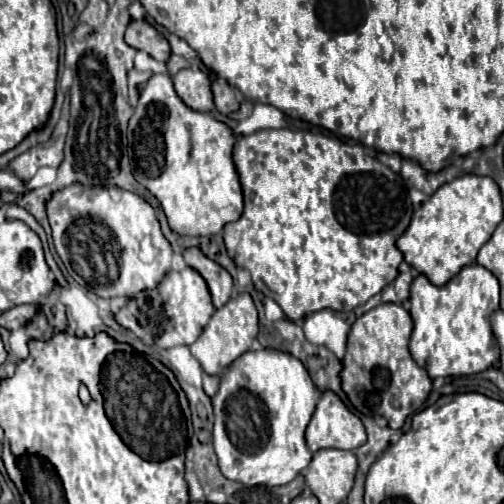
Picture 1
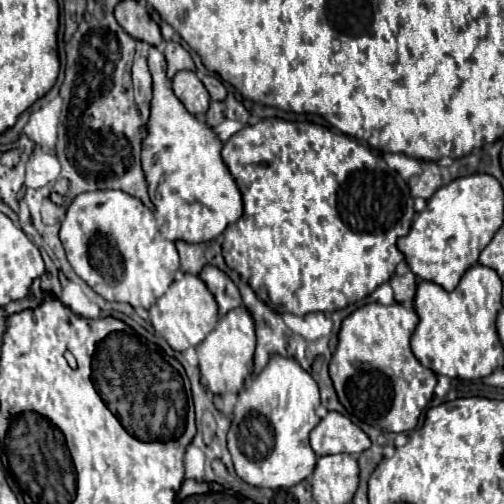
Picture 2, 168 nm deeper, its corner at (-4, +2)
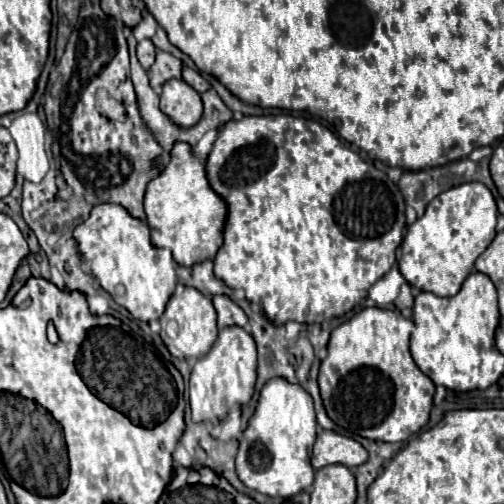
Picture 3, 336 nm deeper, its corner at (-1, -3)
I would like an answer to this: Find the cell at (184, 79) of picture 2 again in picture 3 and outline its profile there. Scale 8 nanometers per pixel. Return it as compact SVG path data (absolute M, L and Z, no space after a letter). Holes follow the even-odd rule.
M170 79L164 83L160 95L160 109L180 127L192 127L202 117L202 99L184 79Z

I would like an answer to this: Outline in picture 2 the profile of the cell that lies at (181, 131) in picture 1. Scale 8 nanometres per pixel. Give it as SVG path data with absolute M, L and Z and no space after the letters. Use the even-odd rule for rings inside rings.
M151 46L147 62L153 76L153 102L147 122L147 138L143 140L141 164L149 182L149 200L155 206L159 232L171 242L211 242L229 224L241 218L241 192L237 190L227 166L221 162L223 144L217 134L197 116L189 114L175 98L171 82L165 76L167 62L163 52Z

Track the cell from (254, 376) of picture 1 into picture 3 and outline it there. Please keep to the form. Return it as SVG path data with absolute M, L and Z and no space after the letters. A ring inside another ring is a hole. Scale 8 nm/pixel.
M274 377L264 383L256 409L252 417L248 419L248 425L244 433L240 435L240 449L236 455L236 471L240 481L254 491L260 491L270 497L292 497L304 489L308 489L314 481L314 469L310 465L310 449L314 445L318 433L314 403L310 399L310 393L304 391L298 383L290 383L284 377Z

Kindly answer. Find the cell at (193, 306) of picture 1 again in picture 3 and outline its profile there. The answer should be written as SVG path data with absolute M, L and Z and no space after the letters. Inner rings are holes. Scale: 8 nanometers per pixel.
M178 287L174 291L174 295L170 297L162 317L160 317L160 325L162 325L162 331L160 331L160 337L164 341L164 345L168 347L168 351L178 357L178 359L188 359L188 357L202 357L206 355L206 351L210 351L212 343L216 341L216 335L218 335L218 327L216 327L216 311L214 311L214 305L212 305L212 299L206 297L204 293L200 293L198 289L194 287ZM168 321L176 321L178 323L178 335L172 339L166 335L166 325Z

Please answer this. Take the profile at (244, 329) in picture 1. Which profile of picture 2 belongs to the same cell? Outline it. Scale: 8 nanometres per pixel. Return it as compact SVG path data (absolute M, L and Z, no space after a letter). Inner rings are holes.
M245 306L231 310L219 318L217 328L195 348L199 356L201 384L211 394L237 394L243 388L245 378L249 376L249 366L255 354L255 322Z

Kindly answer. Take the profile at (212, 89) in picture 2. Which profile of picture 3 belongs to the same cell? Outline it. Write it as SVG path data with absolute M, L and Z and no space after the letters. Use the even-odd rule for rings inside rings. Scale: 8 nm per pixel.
M184 67L182 79L184 79L188 85L192 85L198 93L204 93L204 91L210 89L210 83L208 83L198 71L194 71L194 69L190 69L190 67Z

